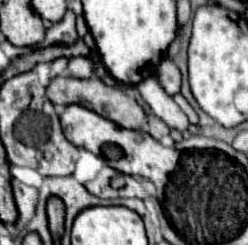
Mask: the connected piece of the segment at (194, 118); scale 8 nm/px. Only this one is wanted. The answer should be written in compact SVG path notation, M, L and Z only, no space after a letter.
M176 94L176 96L174 96L174 100L176 100L176 104L186 112L186 116L188 116L190 124L198 124L198 114L196 114L196 112L194 112L194 108L184 100L184 96L182 96L182 94Z

